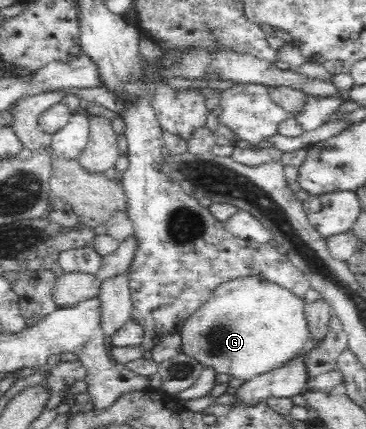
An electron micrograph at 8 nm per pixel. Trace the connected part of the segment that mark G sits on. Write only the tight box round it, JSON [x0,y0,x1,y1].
[180,277,311,381]

